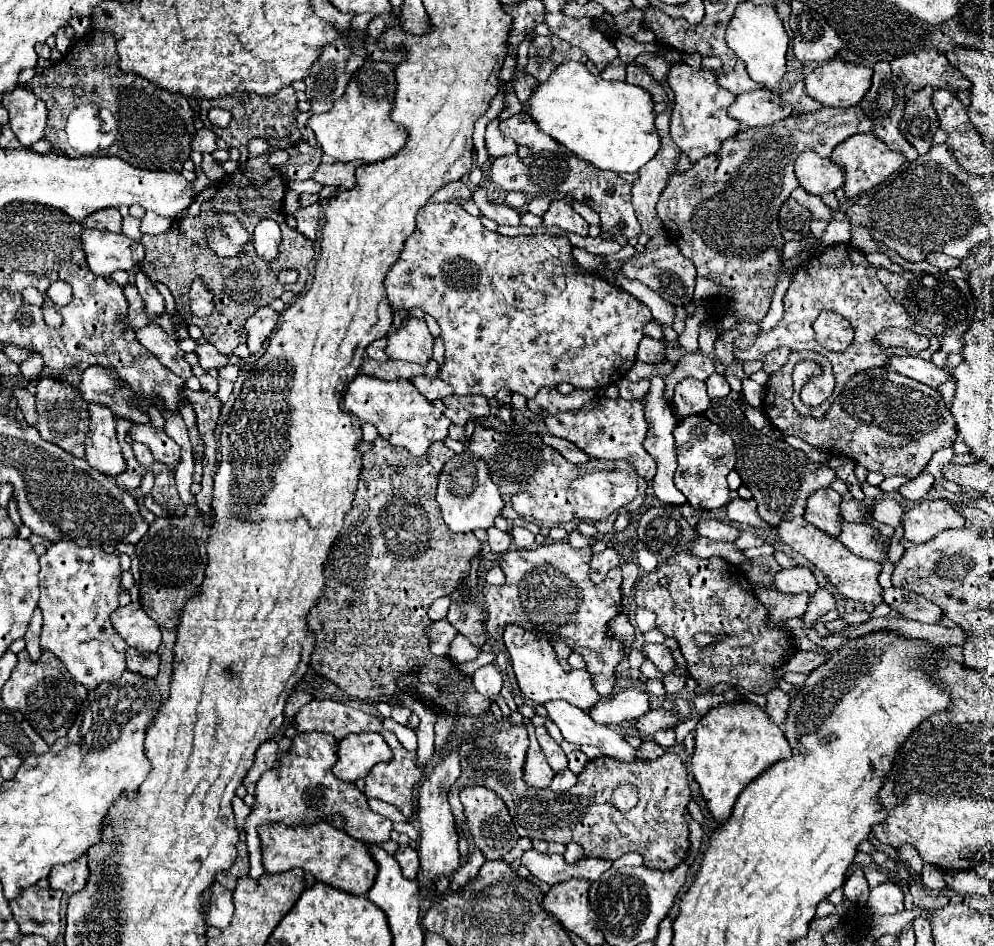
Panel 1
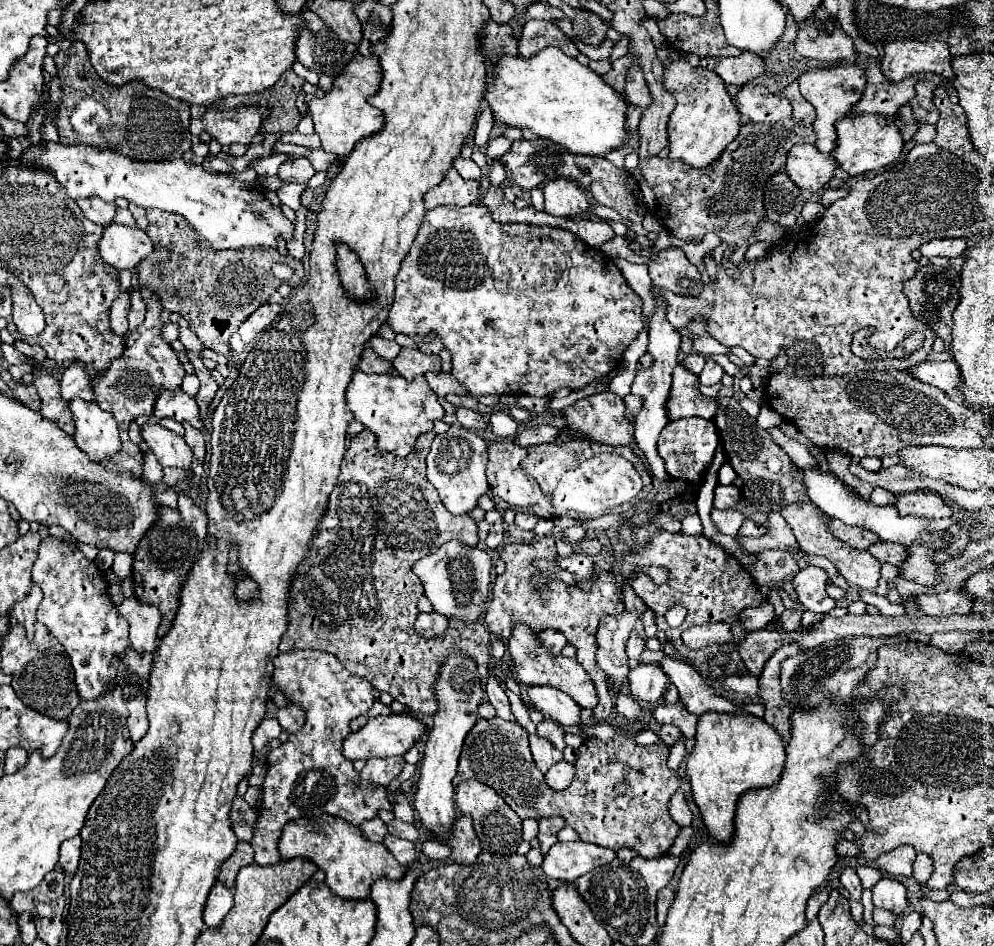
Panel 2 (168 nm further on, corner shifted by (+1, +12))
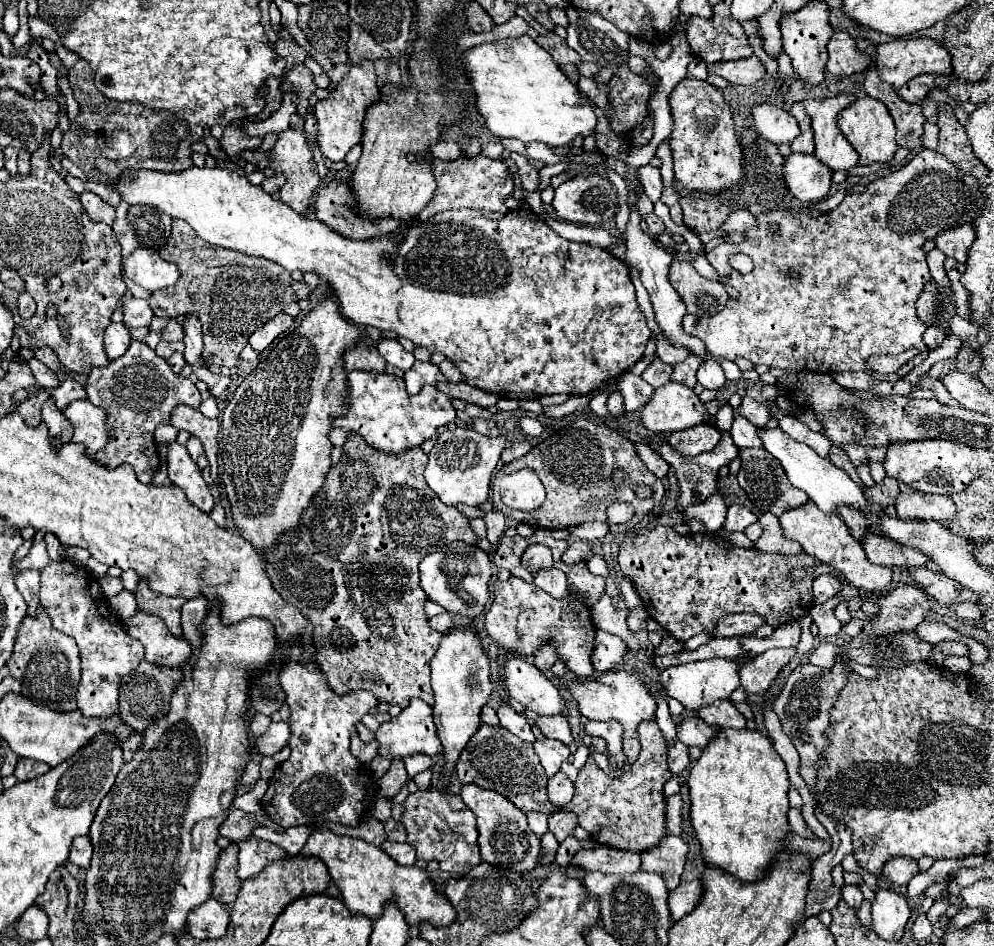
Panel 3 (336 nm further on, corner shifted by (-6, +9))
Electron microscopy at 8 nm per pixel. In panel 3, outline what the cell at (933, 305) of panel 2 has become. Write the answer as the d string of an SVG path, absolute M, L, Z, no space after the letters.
M931 279L917 299L917 315L923 323L945 327L949 331L949 319L955 315L953 293Z

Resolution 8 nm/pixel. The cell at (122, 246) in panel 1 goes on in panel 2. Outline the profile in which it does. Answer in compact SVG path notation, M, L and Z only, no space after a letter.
M122 224L106 226L100 242L98 252L102 260L114 268L128 268L134 270L140 260L144 260L152 252L152 240L140 228L130 228Z

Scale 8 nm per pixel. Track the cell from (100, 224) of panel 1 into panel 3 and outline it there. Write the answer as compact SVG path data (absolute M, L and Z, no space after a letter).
M83 191L79 195L79 201L83 203L87 215L91 217L91 221L97 221L97 223L105 223L105 225L111 225L113 219L115 219L115 209L107 203L101 201L99 195L91 193L91 191Z

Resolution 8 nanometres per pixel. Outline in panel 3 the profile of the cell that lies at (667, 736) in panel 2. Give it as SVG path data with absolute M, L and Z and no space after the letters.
M677 739L675 745L669 749L667 757L669 757L669 771L671 771L673 775L679 775L679 773L681 773L683 769L687 769L687 765L691 763L691 761L689 761L689 755L687 755L685 743L681 743L679 739Z

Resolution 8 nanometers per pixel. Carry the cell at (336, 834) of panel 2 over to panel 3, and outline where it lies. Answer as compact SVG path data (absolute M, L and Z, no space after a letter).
M325 829L313 831L305 847L301 849L301 855L303 857L315 855L327 865L329 875L339 887L343 903L351 911L351 915L365 915L371 921L375 921L377 917L381 917L383 907L387 903L395 903L405 915L409 927L419 927L421 923L431 923L433 927L445 927L451 925L457 917L453 905L447 901L443 893L435 889L435 885L427 877L427 871L415 865L411 867L397 865L381 847L375 847L363 839L341 837Z

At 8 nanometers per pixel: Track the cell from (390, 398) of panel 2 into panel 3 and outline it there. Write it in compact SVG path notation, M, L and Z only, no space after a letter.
M351 371L347 373L347 413L341 421L333 421L333 427L343 427L359 433L369 445L387 453L399 453L411 447L419 447L427 439L437 437L439 427L447 427L455 421L457 411L451 405L451 397L425 385L419 395L405 391L403 377L375 371Z

